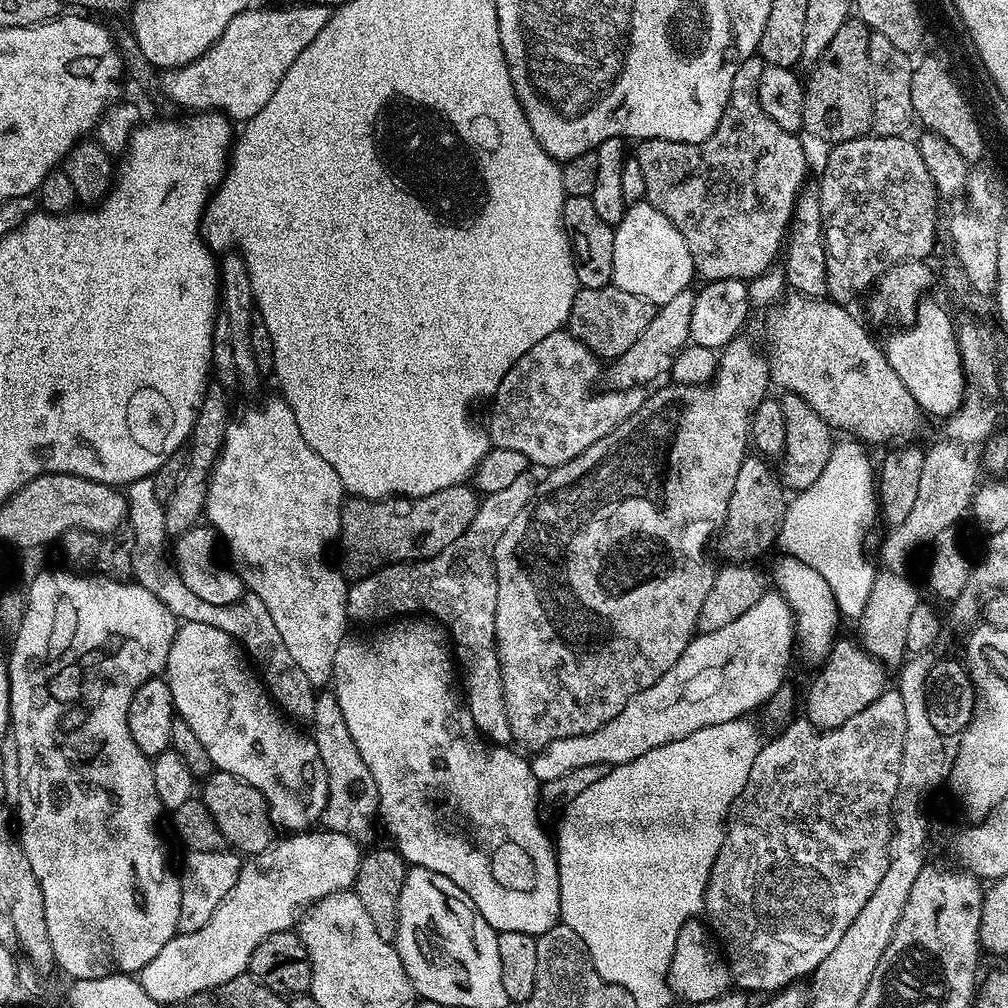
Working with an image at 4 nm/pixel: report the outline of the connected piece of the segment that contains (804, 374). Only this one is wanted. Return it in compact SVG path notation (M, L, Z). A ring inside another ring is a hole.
M785 295L768 316L766 355L771 383L810 402L829 428L841 428L865 445L907 441L920 428L918 402L894 374L883 349L848 311L830 298Z

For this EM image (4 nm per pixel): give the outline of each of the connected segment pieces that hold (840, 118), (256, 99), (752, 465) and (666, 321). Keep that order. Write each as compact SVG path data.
M849 18L834 34L830 46L822 50L818 62L811 67L810 76L806 78L803 94L803 126L802 130L812 137L826 141L826 144L850 141L865 135L872 125L873 94L872 84L869 82L868 37L870 29L863 20Z
M300 4L297 8L259 8L253 6L247 11L239 12L234 18L230 18L230 26L222 30L220 40L206 50L194 62L190 62L184 68L167 69L159 77L158 85L176 104L188 108L192 112L223 112L233 122L247 122L270 102L274 90L278 90L278 82L286 78L286 70L294 66L294 58L318 38L322 28L326 26L332 16L333 9L324 4Z
M748 454L742 466L738 466L738 478L734 478L734 491L730 493L730 506L726 510L726 522L718 533L721 561L730 564L756 562L771 544L777 543L789 497L773 465L771 468L768 464L771 463L765 457Z
M691 287L682 290L682 294L677 294L675 298L670 298L670 302L659 305L653 311L650 326L638 334L638 342L626 350L626 354L617 356L615 360L607 365L603 373L602 380L609 389L623 390L626 388L644 388L651 380L656 380L659 376L667 377L674 366L674 358L689 343L690 334L690 314L694 312L694 298L696 292Z

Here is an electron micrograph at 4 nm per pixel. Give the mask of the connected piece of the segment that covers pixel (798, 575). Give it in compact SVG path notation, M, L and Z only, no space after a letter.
M781 555L780 561L772 568L770 580L774 583L775 591L783 596L784 601L790 606L792 618L796 622L796 643L798 656L804 660L809 660L813 666L824 663L828 656L828 651L832 648L837 639L836 627L842 624L842 617L836 608L836 599L832 597L830 585L826 583L826 578L818 574L816 570L810 570L804 562L798 562L798 558Z

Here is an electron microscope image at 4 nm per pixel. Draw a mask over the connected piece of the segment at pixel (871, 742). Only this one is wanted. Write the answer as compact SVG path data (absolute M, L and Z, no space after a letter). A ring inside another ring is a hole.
M885 690L874 702L870 702L870 706L866 706L866 710L862 710L858 714L854 714L854 718L850 718L850 722L842 722L842 726L831 730L821 730L815 728L806 718L793 719L791 722L785 723L784 728L772 741L761 743L758 758L754 758L754 767L750 770L750 778L746 778L746 786L740 792L739 798L731 812L728 814L726 827L724 830L724 841L718 850L718 858L714 858L714 866L710 870L710 878L706 886L706 894L704 895L704 911L703 915L708 916L706 924L714 933L715 939L718 941L719 947L722 949L722 955L728 965L728 975L731 983L737 989L743 990L745 993L752 994L756 992L768 992L764 994L775 994L782 988L795 985L800 979L811 977L812 971L820 965L822 958L826 958L826 954L830 954L830 950L834 950L834 946L838 946L838 942L842 942L842 934L846 934L846 929L850 927L850 922L854 922L854 918L858 918L858 910L862 910L862 906L866 906L870 894L874 894L874 890L878 887L878 882L882 882L882 874L886 874L886 866L888 865L888 850L892 847L892 803L896 797L898 790L898 770L902 764L902 738L906 730L906 714L902 707L902 694L898 690Z

